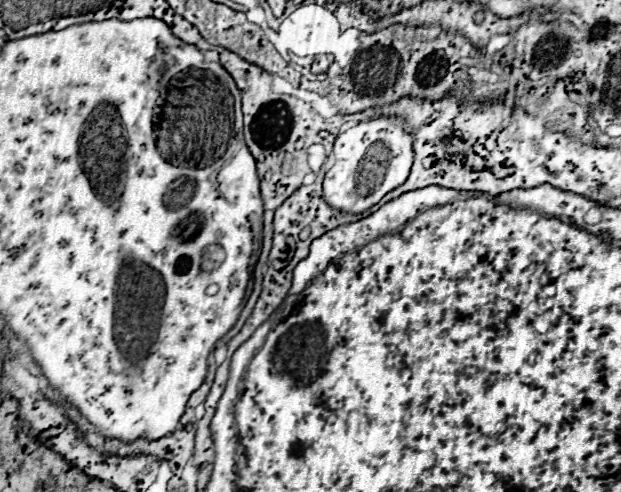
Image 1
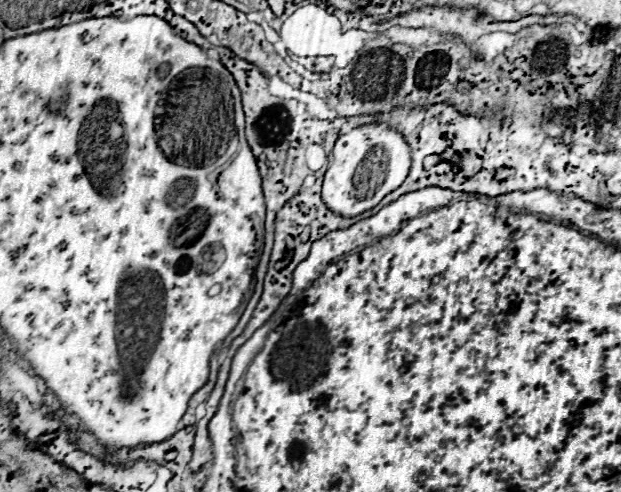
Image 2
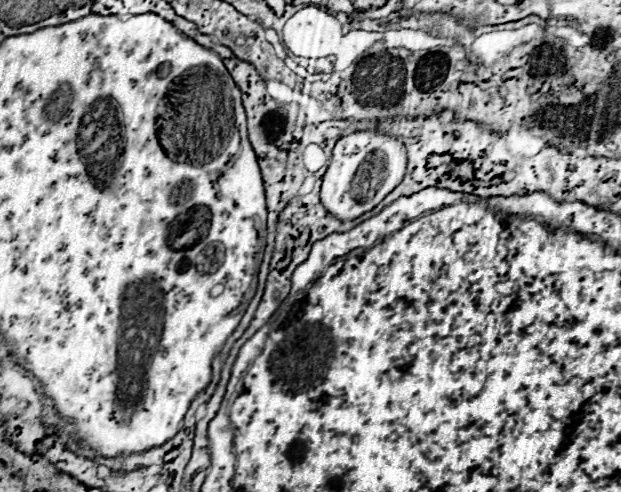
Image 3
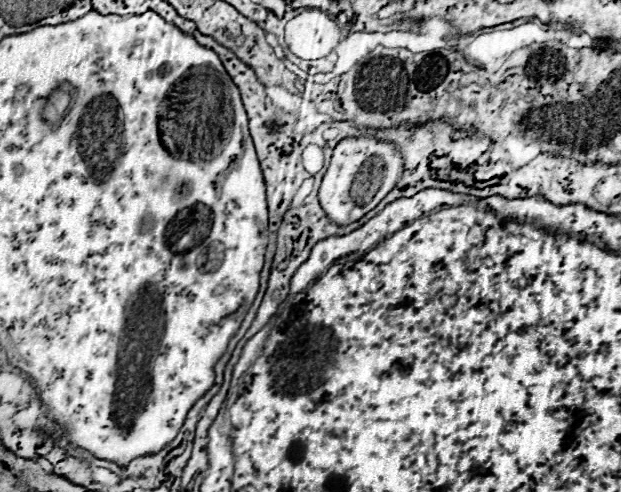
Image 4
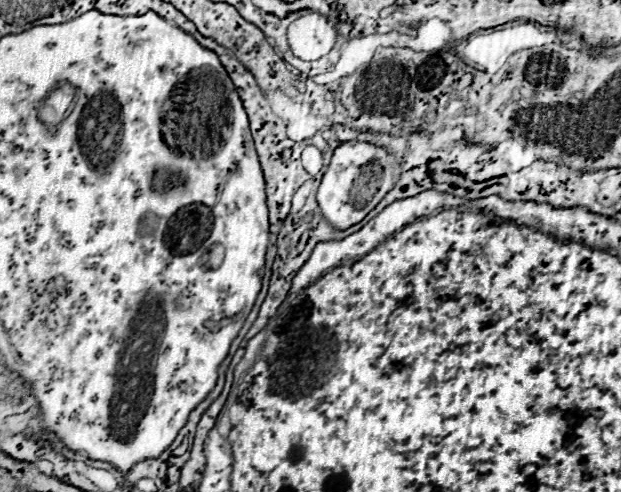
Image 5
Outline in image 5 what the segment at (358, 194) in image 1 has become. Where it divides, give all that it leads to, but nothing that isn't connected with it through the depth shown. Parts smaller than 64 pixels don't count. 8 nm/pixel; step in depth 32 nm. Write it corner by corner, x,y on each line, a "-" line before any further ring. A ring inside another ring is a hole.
346,142
334,150
332,162
324,172
322,184
316,194
320,212
324,212
324,220
328,220
332,228
346,230
358,224
392,190
392,172
384,172
388,160
390,154
384,148
378,148
368,142

